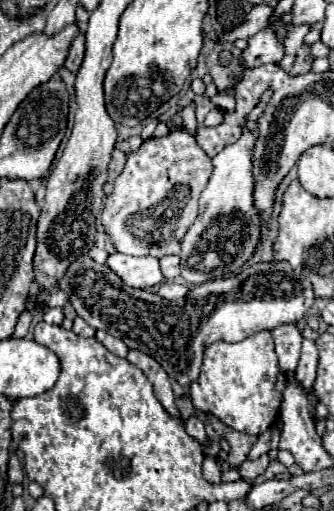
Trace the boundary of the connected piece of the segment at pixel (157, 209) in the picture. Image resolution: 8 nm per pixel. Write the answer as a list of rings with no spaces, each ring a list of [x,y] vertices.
[[[176,129],[164,137],[152,137],[144,141],[136,151],[130,151],[124,171],[116,177],[114,191],[112,195],[106,197],[104,209],[100,213],[100,221],[106,233],[110,235],[114,249],[126,255],[152,255],[156,259],[164,255],[178,255],[180,241],[184,239],[186,231],[196,219],[198,197],[204,191],[210,173],[212,173],[210,157],[200,149],[196,137],[182,129]]]

